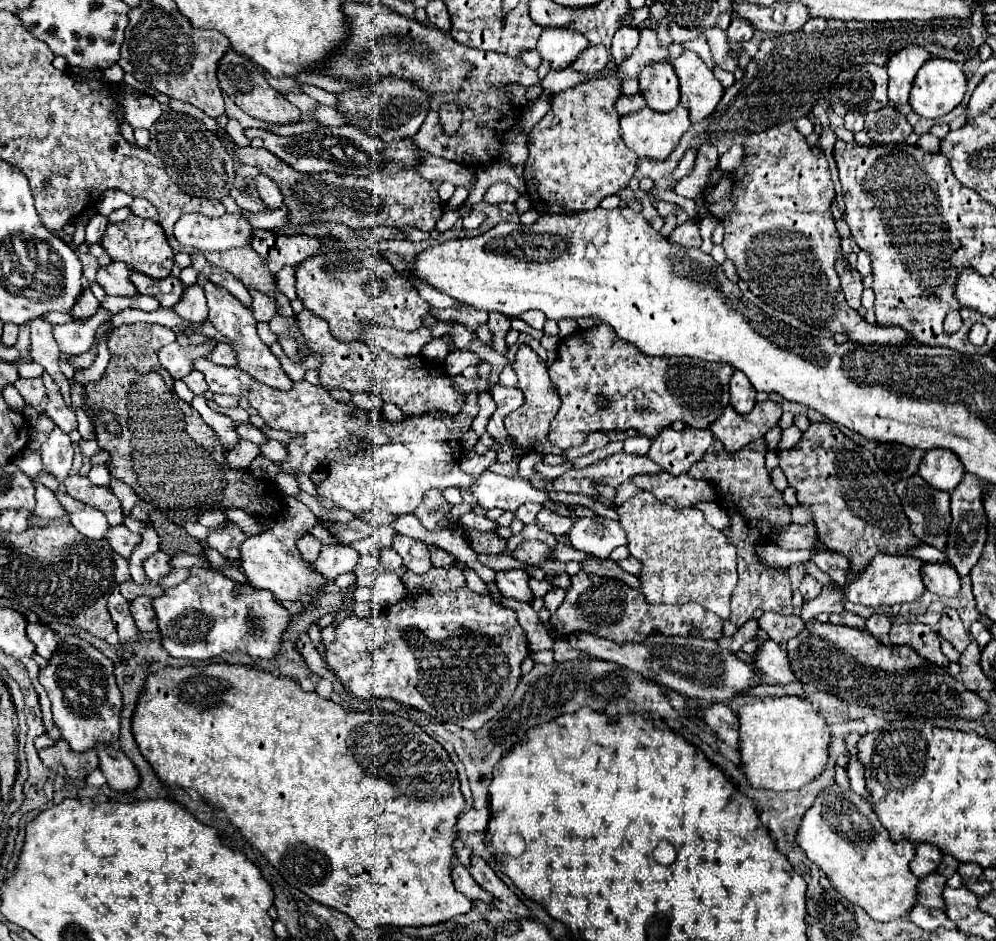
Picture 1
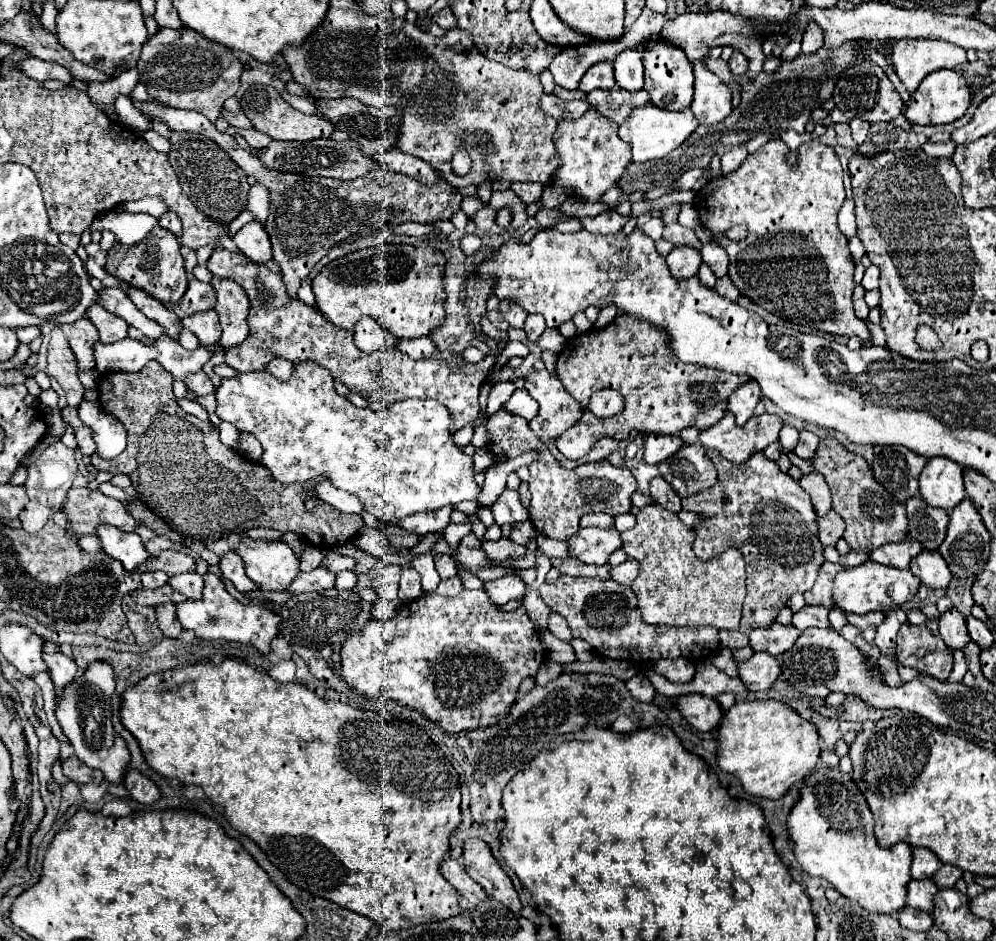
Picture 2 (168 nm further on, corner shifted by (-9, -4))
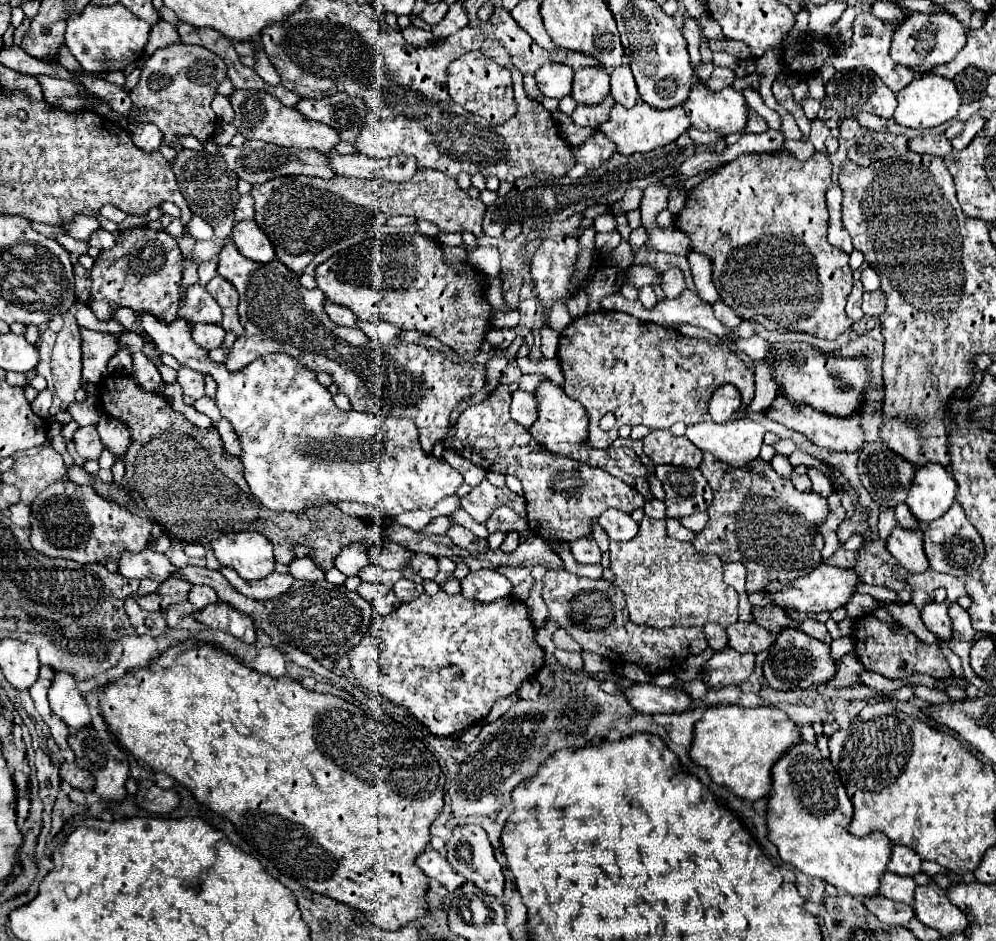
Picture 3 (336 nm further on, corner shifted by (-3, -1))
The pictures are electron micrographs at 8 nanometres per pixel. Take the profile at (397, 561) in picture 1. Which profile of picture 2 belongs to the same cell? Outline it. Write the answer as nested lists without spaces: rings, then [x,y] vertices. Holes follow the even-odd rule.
[[[403,566],[399,580],[399,598],[403,602],[415,600],[421,596],[421,576],[413,566]]]

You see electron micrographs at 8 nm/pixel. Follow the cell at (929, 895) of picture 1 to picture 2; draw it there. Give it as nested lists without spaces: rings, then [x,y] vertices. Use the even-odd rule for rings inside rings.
[[[925,878],[925,880],[911,880],[909,882],[909,898],[907,898],[907,906],[913,906],[917,910],[923,912],[933,912],[933,898],[939,892],[939,888],[935,886],[933,880]]]

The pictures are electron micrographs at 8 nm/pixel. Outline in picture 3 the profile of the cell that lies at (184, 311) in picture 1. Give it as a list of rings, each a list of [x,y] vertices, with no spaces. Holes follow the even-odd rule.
[[[199,323],[193,327],[193,341],[199,347],[203,347],[205,351],[217,349],[223,343],[223,337],[225,337],[225,331],[219,325],[201,325]]]

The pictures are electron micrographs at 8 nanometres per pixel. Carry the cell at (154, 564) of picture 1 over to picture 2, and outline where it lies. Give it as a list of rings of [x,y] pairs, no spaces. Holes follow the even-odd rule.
[[[183,572],[183,574],[173,574],[169,576],[169,586],[173,586],[173,590],[185,594],[187,598],[201,598],[201,590],[203,590],[203,578],[197,572]]]

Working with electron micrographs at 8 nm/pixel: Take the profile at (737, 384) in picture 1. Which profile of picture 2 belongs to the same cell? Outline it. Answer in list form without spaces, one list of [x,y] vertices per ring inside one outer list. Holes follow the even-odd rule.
[[[749,380],[745,382],[743,386],[739,386],[731,396],[729,396],[729,412],[735,414],[735,422],[737,426],[743,426],[751,416],[753,416],[753,410],[755,406],[759,404],[759,398],[761,396],[761,390],[757,386],[755,380]]]

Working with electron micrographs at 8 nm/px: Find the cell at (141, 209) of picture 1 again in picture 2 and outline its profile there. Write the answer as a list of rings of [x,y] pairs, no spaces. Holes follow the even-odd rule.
[[[165,212],[157,222],[159,222],[159,226],[163,226],[163,228],[171,230],[175,236],[179,236],[179,234],[181,234],[181,222],[179,222],[177,214],[173,214],[173,212]]]

